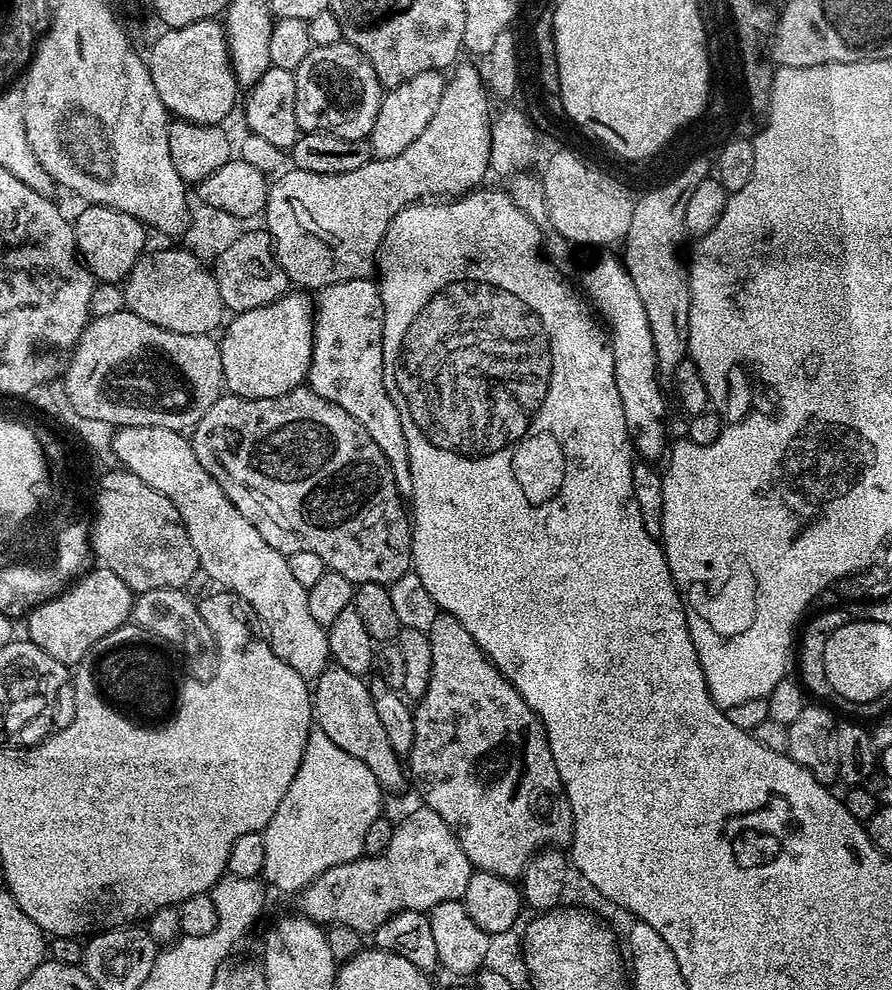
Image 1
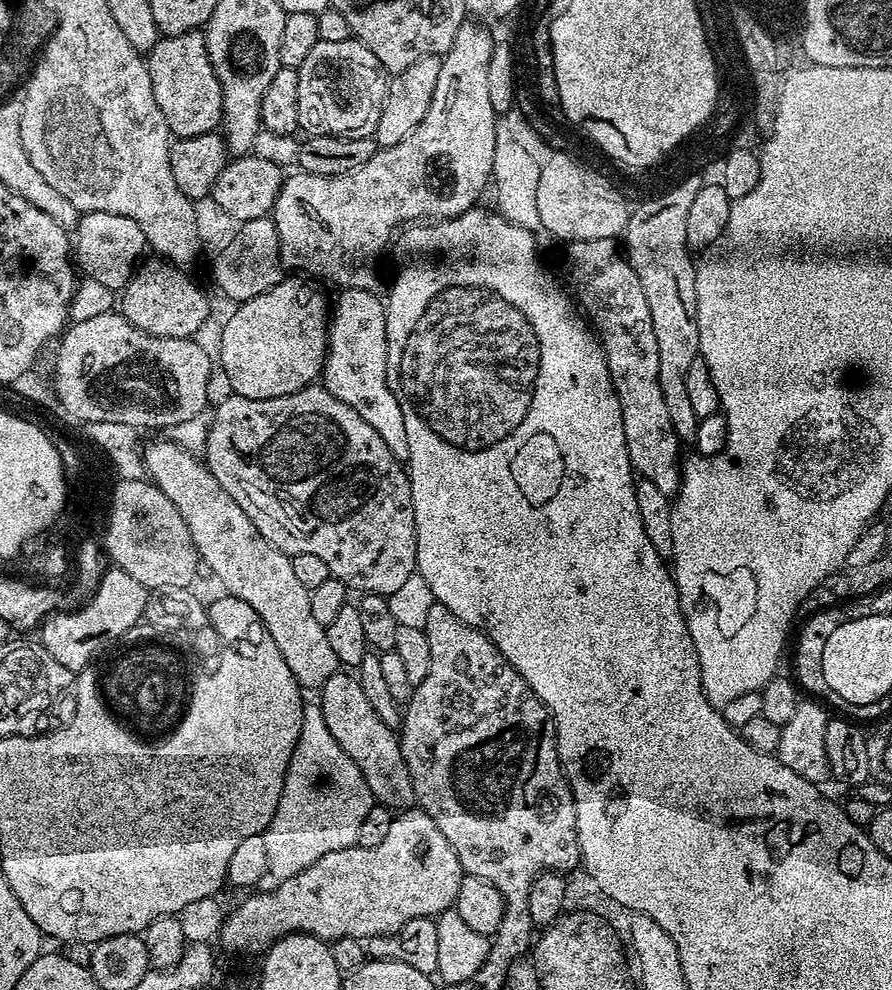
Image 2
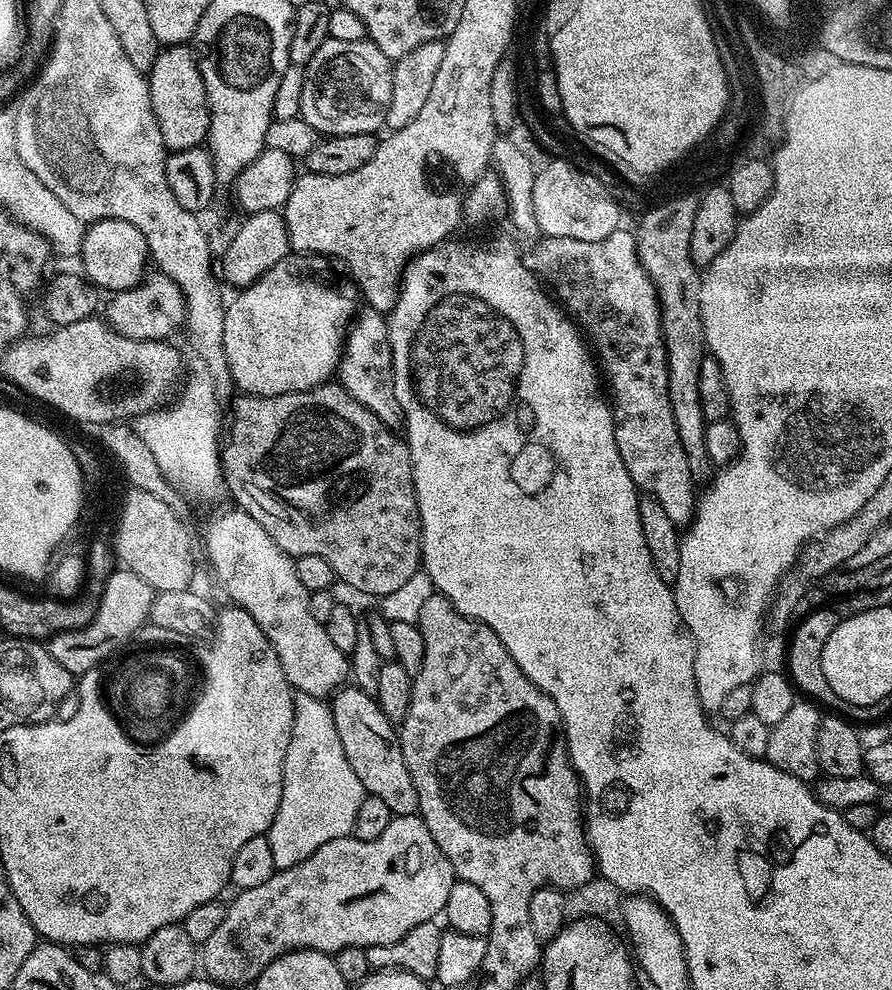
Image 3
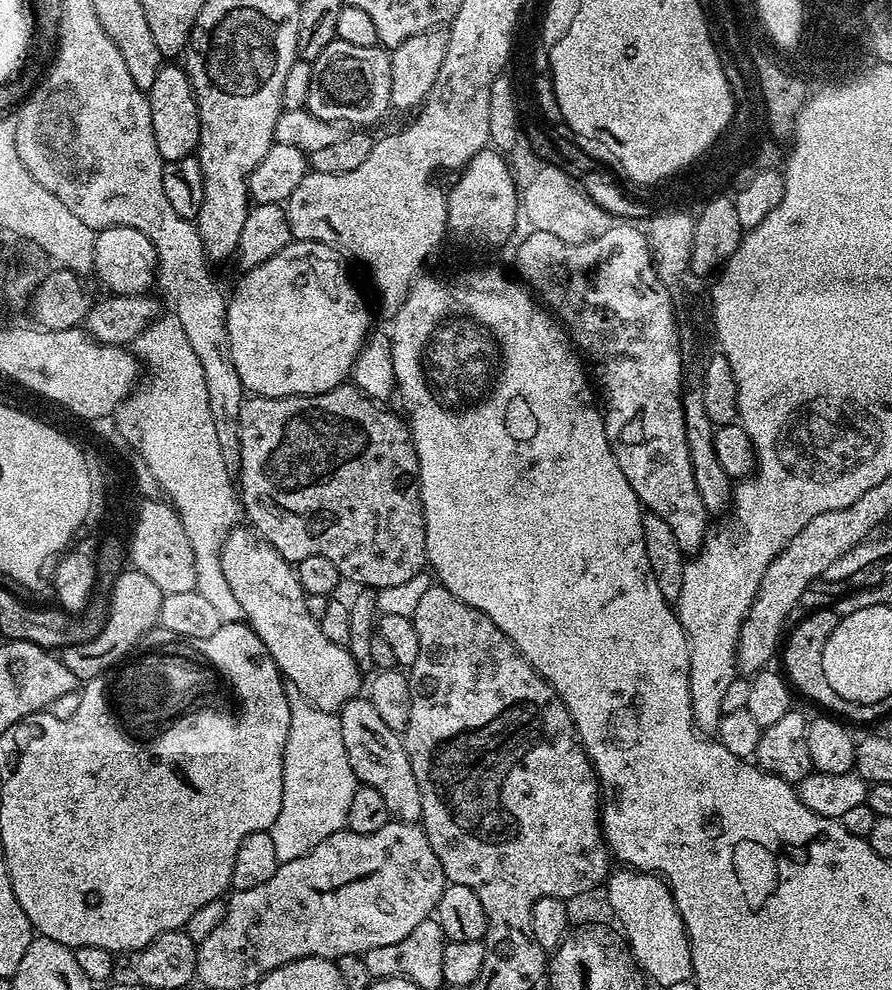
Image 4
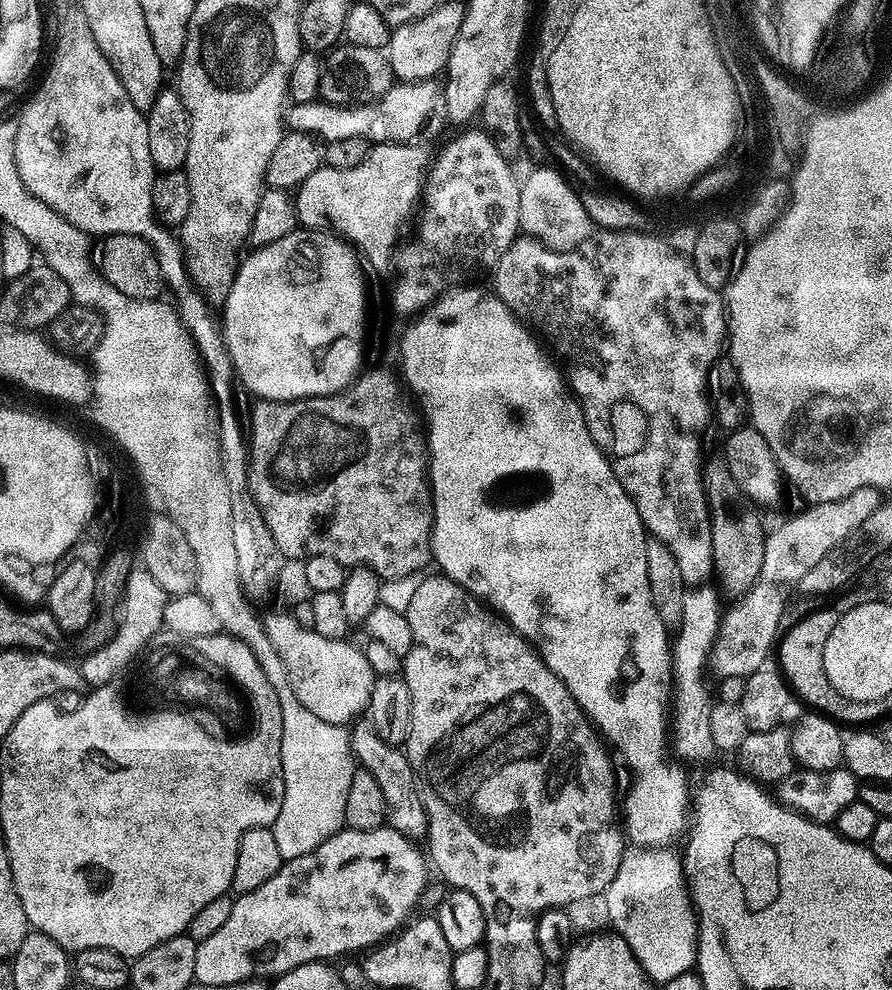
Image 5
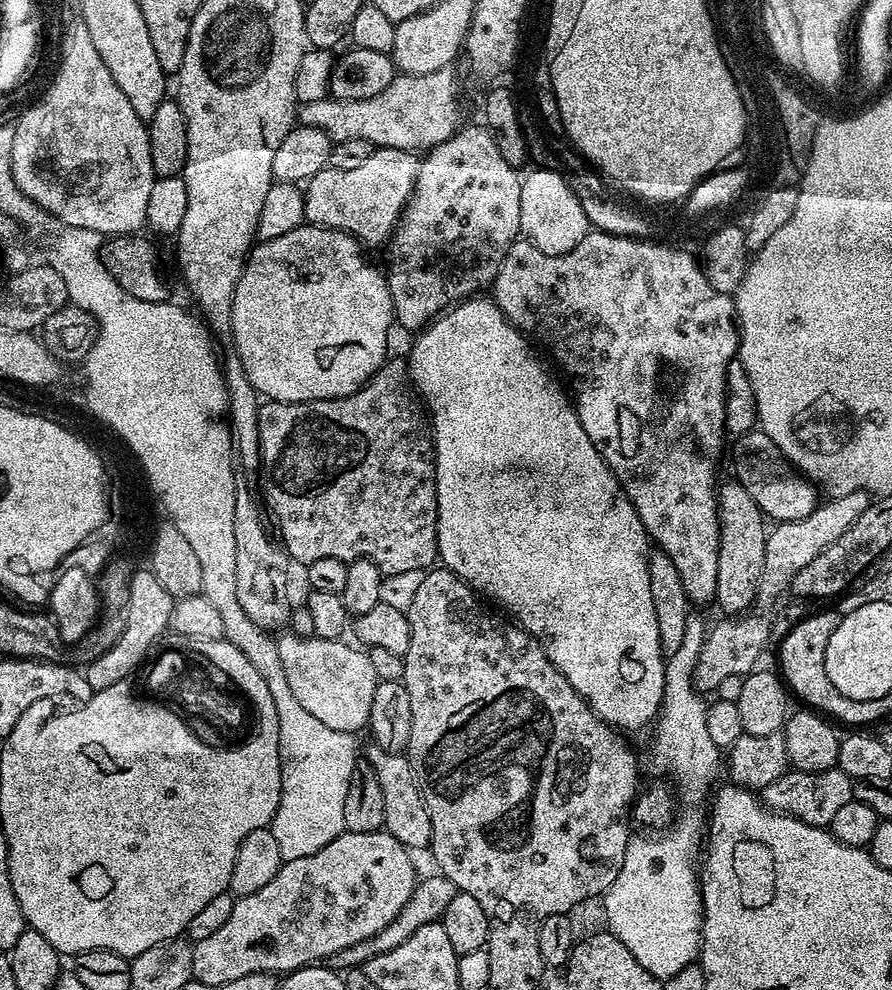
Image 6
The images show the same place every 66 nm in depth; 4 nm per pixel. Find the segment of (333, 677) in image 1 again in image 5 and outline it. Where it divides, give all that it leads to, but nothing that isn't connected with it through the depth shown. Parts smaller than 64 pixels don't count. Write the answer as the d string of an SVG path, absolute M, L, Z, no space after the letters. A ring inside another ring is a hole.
M368 718L357 719L351 725L350 743L357 765L365 768L370 774L374 774L374 782L378 782L378 786L382 789L382 794L386 798L387 827L398 830L398 834L408 836L415 841L427 837L428 819L426 818L426 810L420 797L416 775L412 772L407 755L397 745L388 744L384 741L382 734L378 734L378 730L373 726L371 719Z

